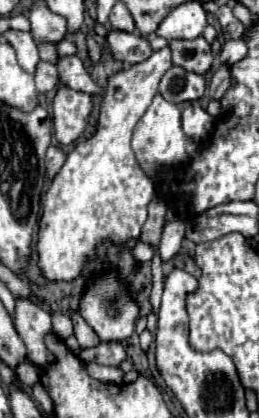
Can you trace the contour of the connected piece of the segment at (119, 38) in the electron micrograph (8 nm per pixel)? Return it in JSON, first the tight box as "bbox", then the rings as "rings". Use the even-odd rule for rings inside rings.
{"bbox":[107,31,153,65],"rings":[[[109,31],[107,45],[109,45],[111,55],[115,59],[127,63],[127,65],[135,65],[139,61],[145,61],[153,53],[149,43],[141,35],[137,35],[137,33]]]}

